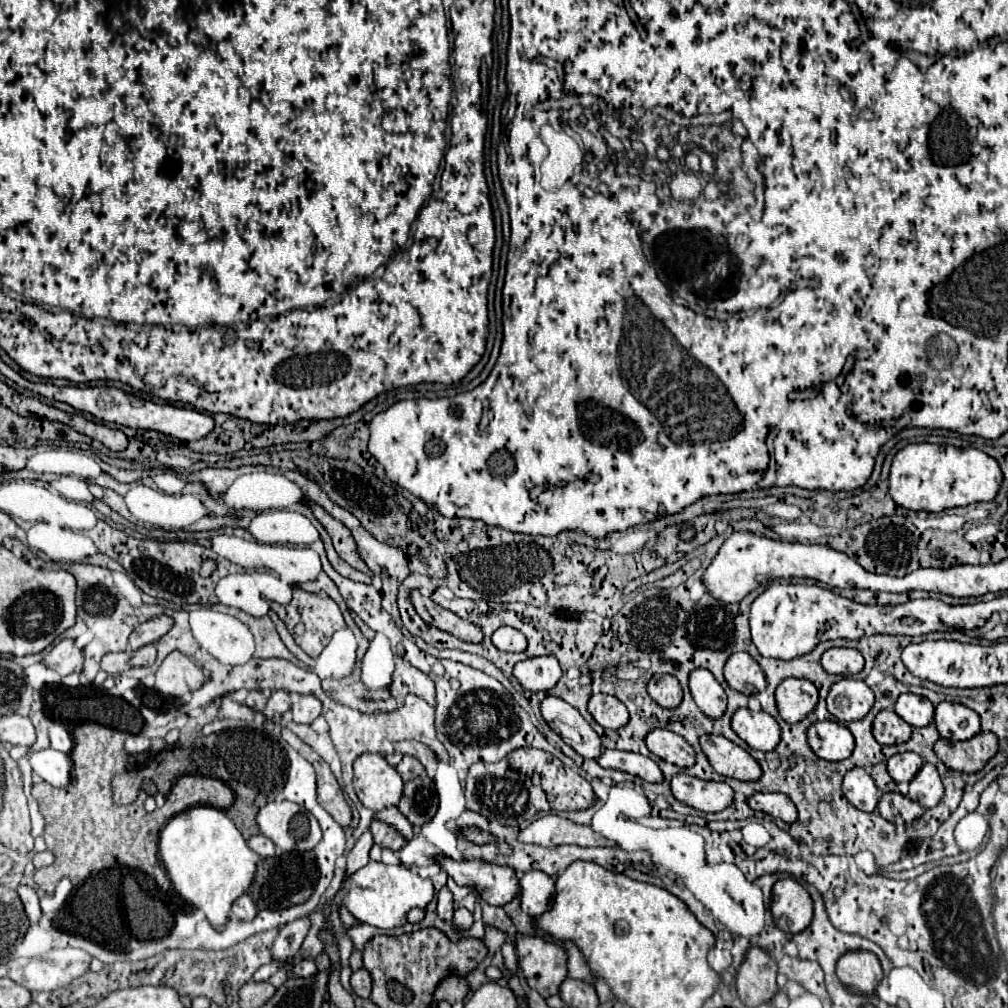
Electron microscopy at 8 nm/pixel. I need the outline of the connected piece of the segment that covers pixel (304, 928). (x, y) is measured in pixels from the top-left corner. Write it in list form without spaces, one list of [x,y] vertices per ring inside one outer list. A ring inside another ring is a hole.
[[[297,919],[297,921],[281,927],[281,931],[271,947],[273,961],[291,963],[291,959],[297,955],[297,951],[301,947],[307,931],[309,931],[309,919]]]

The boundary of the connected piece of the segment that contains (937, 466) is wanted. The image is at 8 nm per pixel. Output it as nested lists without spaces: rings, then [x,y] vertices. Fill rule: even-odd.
[[[917,443],[907,445],[893,457],[889,495],[899,507],[939,513],[949,507],[963,507],[977,501],[993,501],[999,493],[1003,471],[999,463],[979,449],[955,449],[951,445]]]

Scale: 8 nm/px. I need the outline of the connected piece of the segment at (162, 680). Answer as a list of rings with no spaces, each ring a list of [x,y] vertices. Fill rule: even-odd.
[[[173,651],[171,655],[167,655],[167,659],[161,663],[157,671],[155,689],[163,695],[181,697],[185,693],[201,689],[203,683],[205,683],[203,669],[197,663],[193,663],[187,655]]]

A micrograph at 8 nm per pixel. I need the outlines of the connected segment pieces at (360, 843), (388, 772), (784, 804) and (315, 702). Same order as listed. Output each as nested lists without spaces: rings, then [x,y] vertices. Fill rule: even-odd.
[[[363,833],[347,855],[347,875],[355,873],[359,867],[369,863],[369,849],[371,849],[371,833]]]
[[[361,755],[355,761],[353,771],[355,793],[367,809],[377,813],[385,807],[397,807],[403,795],[403,781],[381,755]]]
[[[755,793],[749,797],[749,807],[787,823],[797,821],[797,809],[793,801],[783,793]]]
[[[299,695],[291,711],[293,711],[295,723],[313,723],[313,719],[321,715],[321,701],[311,695]]]

